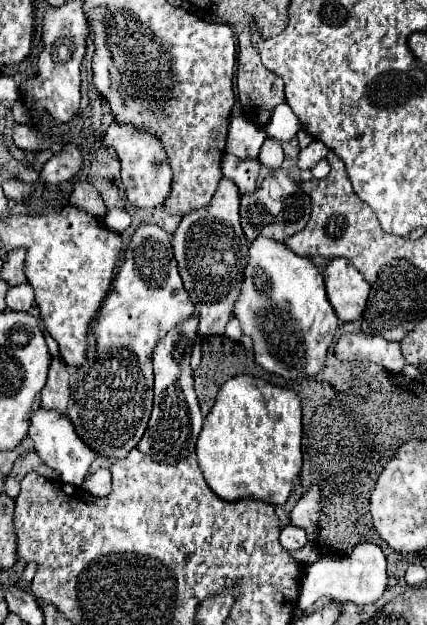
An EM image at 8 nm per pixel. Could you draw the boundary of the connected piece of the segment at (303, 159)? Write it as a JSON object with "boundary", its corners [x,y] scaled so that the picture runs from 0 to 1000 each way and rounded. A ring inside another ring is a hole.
{"boundary":[[[733,222],[714,238],[700,242],[700,251],[696,251],[696,264],[700,270],[733,270],[752,254],[766,251],[766,235],[752,232],[742,222]]]}

